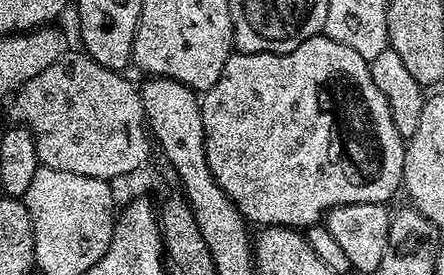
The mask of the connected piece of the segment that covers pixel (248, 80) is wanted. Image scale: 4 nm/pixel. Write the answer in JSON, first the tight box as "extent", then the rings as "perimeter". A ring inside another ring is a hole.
{"extent":[200,33,406,228],"perimeter":[[[323,33],[313,36],[294,52],[285,54],[242,54],[233,52],[222,68],[222,76],[218,76],[218,84],[203,91],[200,111],[202,112],[202,128],[206,160],[210,164],[210,172],[226,192],[226,196],[238,208],[245,222],[257,227],[287,226],[289,228],[307,228],[317,225],[329,212],[350,204],[370,204],[371,202],[391,203],[396,190],[401,189],[404,181],[404,147],[406,139],[394,128],[394,116],[390,116],[390,104],[386,104],[386,96],[378,92],[374,85],[374,76],[370,76],[369,59],[358,56],[354,48],[346,48],[346,44],[338,44],[338,40],[329,38]]]}

